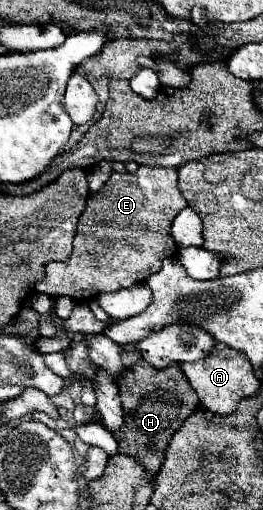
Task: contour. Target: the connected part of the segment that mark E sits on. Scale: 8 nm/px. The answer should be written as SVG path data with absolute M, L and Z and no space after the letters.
M139 166L135 174L129 172L111 172L109 180L101 190L87 198L87 206L81 212L77 222L77 234L73 240L73 254L65 264L47 264L45 278L35 282L35 290L51 298L69 296L75 302L87 302L101 292L117 292L133 284L145 282L151 274L161 270L161 260L177 254L177 246L171 238L171 222L179 210L187 206L185 198L177 188L177 170L175 168L151 168Z

